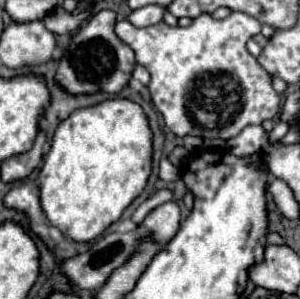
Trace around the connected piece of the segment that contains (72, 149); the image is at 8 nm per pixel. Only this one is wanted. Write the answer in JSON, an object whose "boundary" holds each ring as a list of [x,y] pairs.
{"boundary":[[[105,100],[91,108],[75,110],[67,120],[59,124],[53,134],[51,150],[45,156],[45,164],[39,170],[41,184],[41,208],[49,222],[61,230],[61,234],[75,242],[91,242],[101,232],[119,220],[123,210],[143,192],[151,174],[151,130],[141,106],[131,100]]]}

